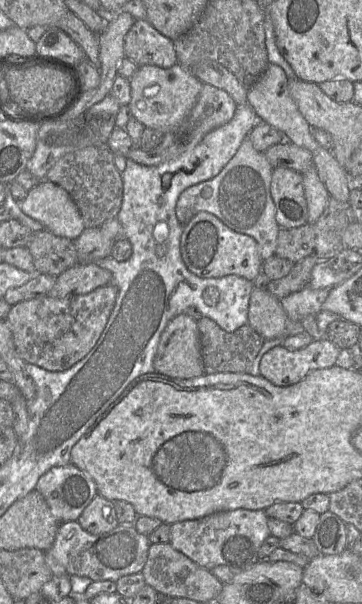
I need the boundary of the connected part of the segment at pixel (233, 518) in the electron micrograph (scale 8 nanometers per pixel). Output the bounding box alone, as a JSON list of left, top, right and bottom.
[170,509,271,569]

